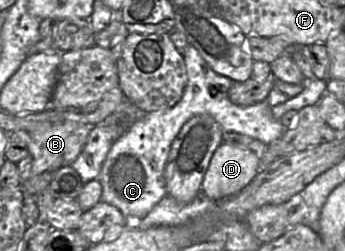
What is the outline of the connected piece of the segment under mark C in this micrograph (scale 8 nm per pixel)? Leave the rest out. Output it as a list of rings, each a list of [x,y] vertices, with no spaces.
[[[188,43],[182,56],[186,67],[187,82],[180,100],[171,108],[144,113],[128,131],[113,143],[102,165],[99,177],[95,179],[102,185],[101,200],[118,208],[126,221],[127,219],[143,218],[167,195],[164,170],[170,148],[182,126],[192,117],[201,114],[210,115],[224,132],[244,134],[266,145],[280,139],[286,131],[281,121],[274,118],[272,107],[266,100],[246,107],[233,104],[228,97],[228,90],[234,81],[215,73],[191,44]]]

